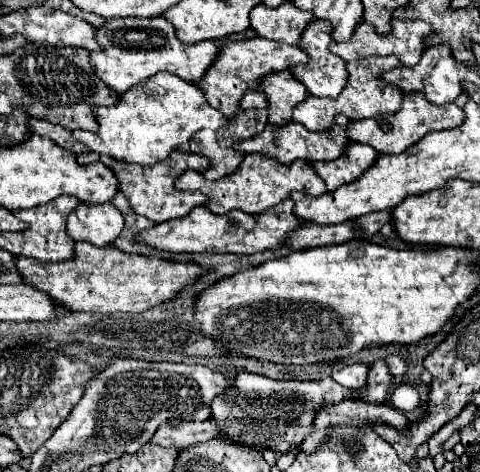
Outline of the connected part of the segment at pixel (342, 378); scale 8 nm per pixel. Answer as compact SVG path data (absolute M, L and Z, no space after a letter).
M355 363L355 365L347 365L347 367L343 367L343 369L335 369L335 371L331 373L331 377L333 377L339 385L343 385L343 387L347 387L347 389L361 389L361 387L365 385L367 371L369 371L367 365Z

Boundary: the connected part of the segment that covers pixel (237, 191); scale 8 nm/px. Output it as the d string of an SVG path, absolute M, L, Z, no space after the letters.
M251 153L251 155L245 155L243 163L231 177L227 175L215 181L215 189L207 193L205 209L219 215L231 209L241 209L245 213L263 213L265 209L287 199L291 191L303 191L307 195L321 195L327 189L307 161L293 161L291 165L281 165L271 157Z

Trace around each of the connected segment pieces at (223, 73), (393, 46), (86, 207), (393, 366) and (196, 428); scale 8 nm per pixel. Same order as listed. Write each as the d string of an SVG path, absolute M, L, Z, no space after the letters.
M261 37L243 39L243 41L229 41L229 43L223 43L213 65L193 85L195 87L199 85L199 89L205 93L211 107L221 111L225 117L233 117L237 113L239 97L247 89L257 89L261 75L271 73L271 71L291 69L297 63L307 63L307 55L303 55L303 51L299 47L293 47L293 45L267 41Z
M393 19L391 21L391 33L387 35L377 35L375 29L371 29L371 25L367 23L361 23L349 41L343 41L343 43L329 43L329 51L337 57L341 57L343 61L355 61L355 59L363 59L363 57L369 57L369 55L395 55L399 57L399 61L405 65L405 67L413 67L425 45L423 45L423 37L429 35L433 31L433 27L429 27L425 21L399 21L399 19Z
M79 203L67 217L67 233L73 241L109 245L123 229L123 215L113 203Z
M387 355L387 357L385 357L385 361L387 361L387 365L389 365L389 371L391 371L395 377L405 375L405 373L407 373L407 369L409 369L407 361L405 361L403 357L399 357L399 355Z
M177 421L177 425L163 423L151 441L161 445L189 447L199 441L209 441L219 433L217 425L211 421Z

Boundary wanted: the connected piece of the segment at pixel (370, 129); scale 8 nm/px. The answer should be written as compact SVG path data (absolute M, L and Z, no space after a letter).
M405 93L399 111L383 117L371 117L371 121L349 121L345 131L351 141L371 145L379 153L403 153L407 147L415 145L423 135L441 129L453 129L461 125L463 111L455 103L433 105L429 103L423 93Z

